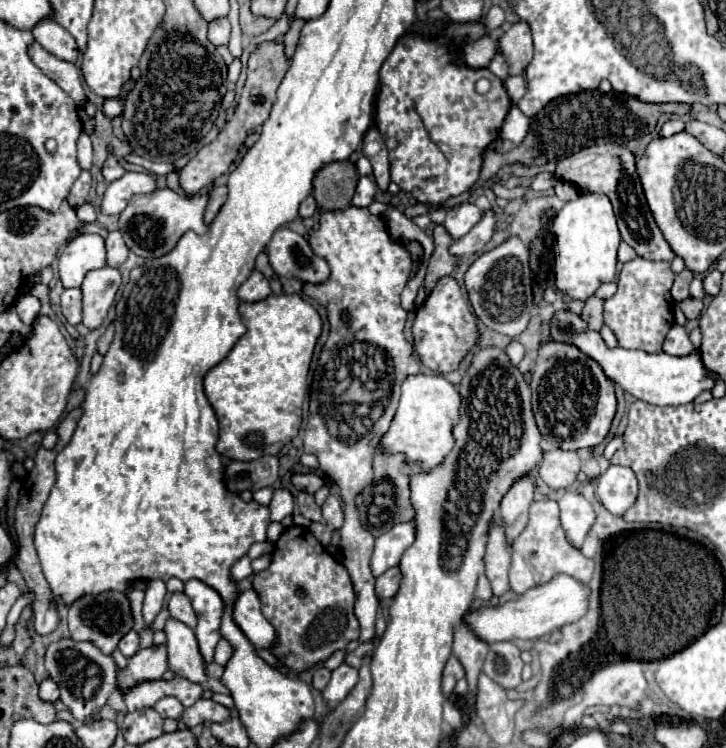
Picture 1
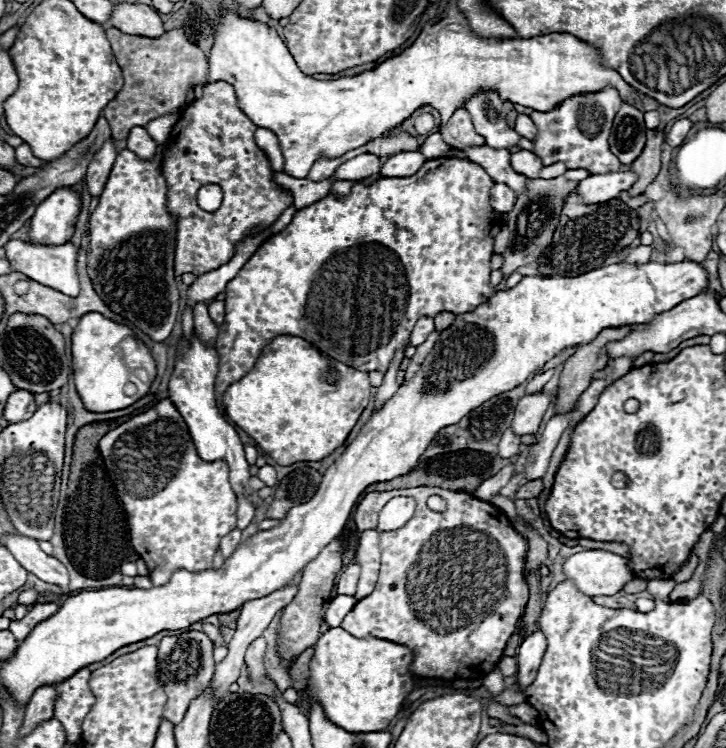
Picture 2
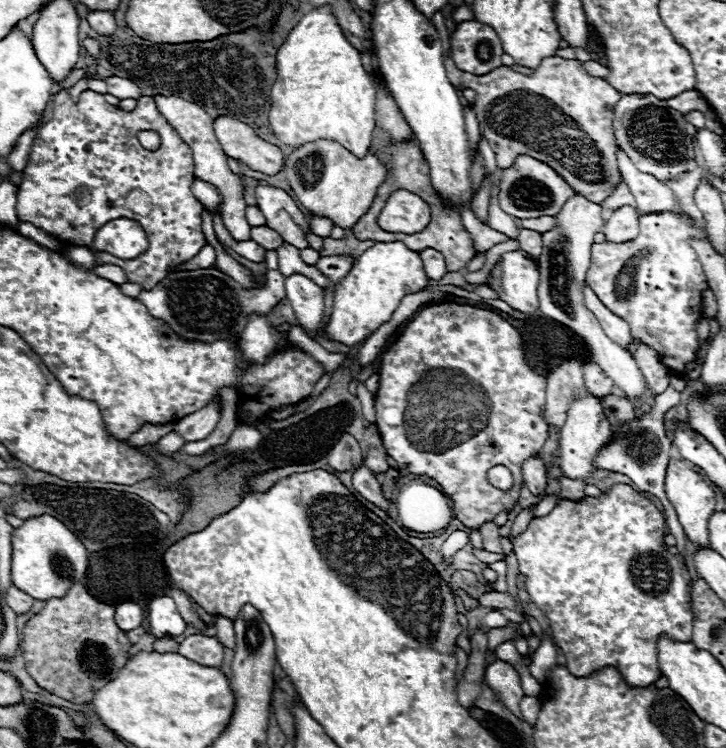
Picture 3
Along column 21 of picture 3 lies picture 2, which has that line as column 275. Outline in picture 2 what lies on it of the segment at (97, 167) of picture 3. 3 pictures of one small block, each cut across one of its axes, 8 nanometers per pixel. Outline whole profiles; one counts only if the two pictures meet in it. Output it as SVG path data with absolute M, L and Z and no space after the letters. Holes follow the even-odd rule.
M210 82L204 86L202 98L190 102L184 108L182 118L174 124L170 138L166 140L162 174L168 184L168 210L178 216L178 236L176 236L176 276L192 272L206 274L208 270L216 270L232 258L232 250L240 238L244 238L254 226L270 226L284 210L284 206L292 204L292 194L282 186L274 184L274 170L266 154L254 142L254 130L258 126L238 108L238 98L234 88L228 82ZM206 184L222 186L224 200L216 212L204 212L196 204L196 192Z

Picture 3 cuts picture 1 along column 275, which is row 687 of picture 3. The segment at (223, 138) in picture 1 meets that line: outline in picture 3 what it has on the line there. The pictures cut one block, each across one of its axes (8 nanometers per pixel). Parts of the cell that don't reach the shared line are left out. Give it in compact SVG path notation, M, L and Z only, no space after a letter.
M78 584L64 598L50 598L40 614L32 616L24 630L24 660L28 674L50 694L72 704L88 704L96 690L116 678L118 670L130 660L132 642L114 622L116 610L98 602Z

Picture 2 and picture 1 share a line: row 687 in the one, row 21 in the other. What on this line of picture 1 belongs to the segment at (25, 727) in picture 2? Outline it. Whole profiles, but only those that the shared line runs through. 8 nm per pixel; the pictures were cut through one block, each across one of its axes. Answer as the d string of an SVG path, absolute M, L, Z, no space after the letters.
M46 18L46 20L36 24L32 34L34 34L34 40L44 50L48 50L52 56L56 56L60 60L66 60L66 62L72 62L72 64L76 62L76 58L78 58L76 40L58 22Z

